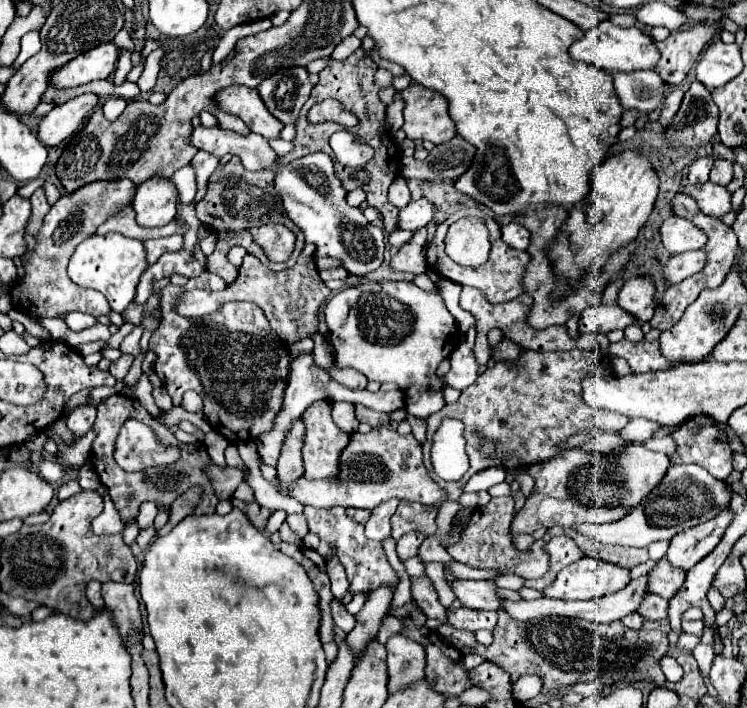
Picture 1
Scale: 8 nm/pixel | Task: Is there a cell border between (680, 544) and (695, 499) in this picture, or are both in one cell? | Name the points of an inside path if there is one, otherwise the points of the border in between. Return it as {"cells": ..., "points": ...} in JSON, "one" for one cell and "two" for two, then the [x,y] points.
{"cells":"two","points":[[670,541],[676,534],[690,528],[695,528],[698,524],[703,524],[717,517],[727,505],[730,505]]}

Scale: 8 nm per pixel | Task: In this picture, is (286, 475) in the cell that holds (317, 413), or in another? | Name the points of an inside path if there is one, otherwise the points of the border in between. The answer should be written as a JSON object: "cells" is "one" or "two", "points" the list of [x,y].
{"cells":"two","points":[[301,417],[303,418],[303,423],[305,425],[305,437],[303,437],[302,448],[305,477]]}

